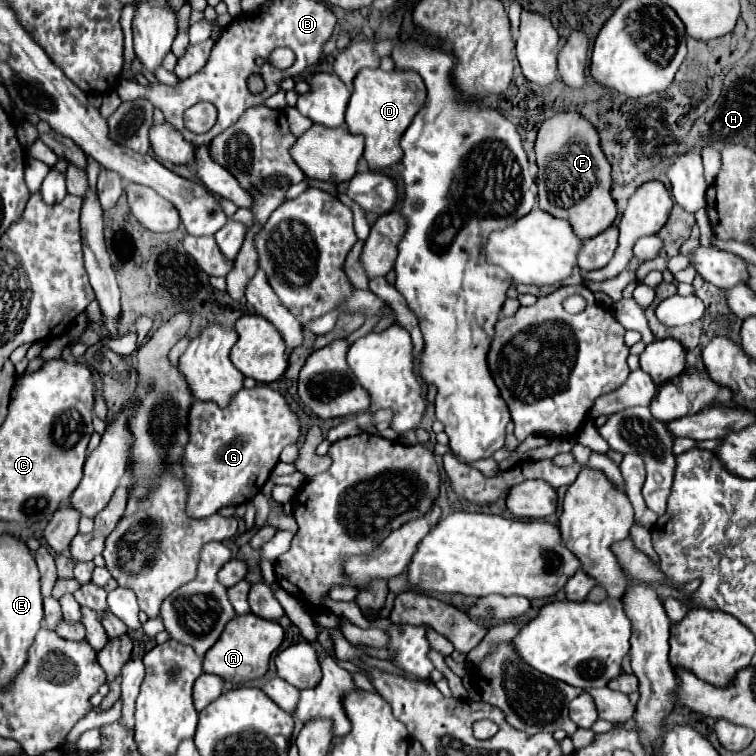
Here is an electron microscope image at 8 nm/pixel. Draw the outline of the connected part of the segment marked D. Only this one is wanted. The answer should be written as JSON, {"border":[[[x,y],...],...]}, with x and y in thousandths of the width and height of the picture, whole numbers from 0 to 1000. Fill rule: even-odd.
{"border":[[[481,91],[468,104],[468,120],[458,144],[458,165],[466,176],[479,176],[484,184],[481,210],[492,226],[516,221],[529,213],[529,181],[545,163],[548,152],[563,136],[563,115],[553,97],[548,94],[505,94],[505,91]],[[548,107],[558,120],[558,136],[542,136],[553,123],[542,120],[540,110]]]}

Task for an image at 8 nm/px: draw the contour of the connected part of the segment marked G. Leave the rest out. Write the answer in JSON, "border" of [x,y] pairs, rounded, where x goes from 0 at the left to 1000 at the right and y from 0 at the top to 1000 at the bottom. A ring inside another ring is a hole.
{"border":[[[341,507],[333,515],[317,515],[315,520],[310,520],[296,541],[291,541],[280,530],[257,530],[257,538],[251,544],[249,570],[251,570],[251,583],[243,599],[243,626],[249,636],[246,679],[251,684],[265,687],[291,676],[294,671],[320,668],[331,663],[336,655],[341,655],[349,639],[354,636],[362,615],[368,612],[373,594],[394,583],[397,560],[368,517]]]}

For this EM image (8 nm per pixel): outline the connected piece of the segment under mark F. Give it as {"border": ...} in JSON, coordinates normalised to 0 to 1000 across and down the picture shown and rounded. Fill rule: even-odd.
{"border":[[[738,149],[730,157],[720,160],[712,173],[709,187],[709,216],[712,216],[712,269],[720,279],[728,284],[735,284],[738,290],[749,290],[759,308],[772,319],[778,313],[786,313],[796,306],[802,306],[812,290],[815,290],[815,269],[807,258],[810,237],[807,237],[807,218],[799,210],[799,202],[791,192],[788,171],[765,149]]]}

